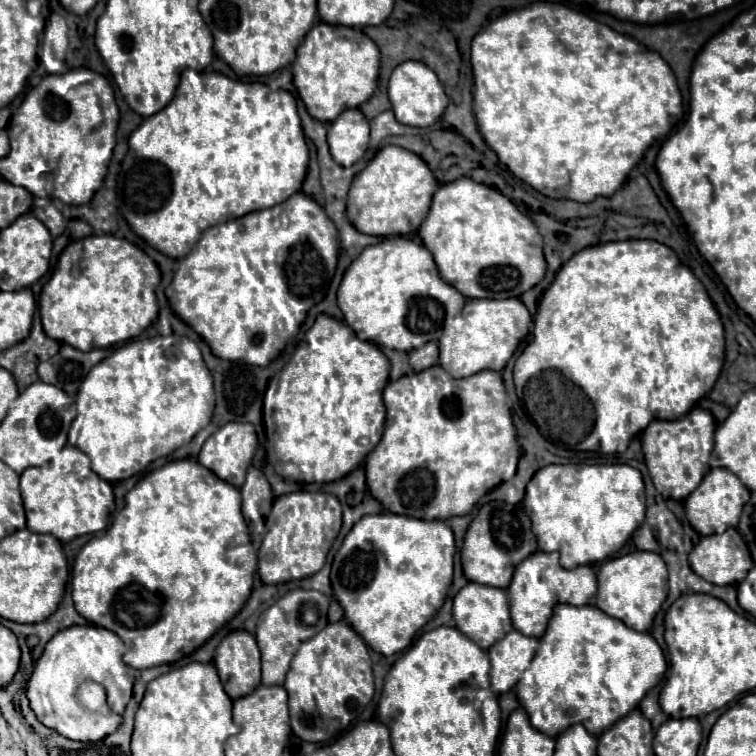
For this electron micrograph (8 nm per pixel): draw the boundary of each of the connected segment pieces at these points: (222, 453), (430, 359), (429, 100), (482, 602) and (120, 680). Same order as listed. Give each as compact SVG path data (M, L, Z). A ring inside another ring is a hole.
M226 423L206 439L198 461L234 487L242 487L258 437L250 423Z
M430 341L424 347L410 351L408 355L410 355L412 369L414 371L422 371L422 369L428 369L428 367L432 367L432 365L438 363L438 345Z
M404 61L392 71L388 81L388 97L398 121L412 127L428 127L436 123L448 105L448 97L444 93L442 83L438 81L436 73L422 61Z
M468 583L466 587L462 587L458 591L458 595L454 597L452 615L454 615L456 627L484 651L490 645L494 645L494 641L498 637L502 637L504 633L508 633L512 629L508 599L506 599L504 589L496 589L496 587L488 587L488 585L480 585L480 583Z
M74 625L56 633L48 641L42 657L36 661L26 689L30 707L38 721L74 741L94 743L114 733L122 723L124 707L128 705L133 693L133 681L130 681L128 667L122 661L124 651L126 647L116 633L96 625ZM88 679L100 683L106 689L108 707L112 711L110 715L88 711L78 703L76 689Z

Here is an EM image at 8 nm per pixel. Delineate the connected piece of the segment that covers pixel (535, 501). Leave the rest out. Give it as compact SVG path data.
M548 465L536 471L526 491L528 497L523 498L522 505L528 507L528 517L532 521L538 547L546 553L556 551L560 555L560 565L564 569L592 565L616 553L642 525L646 513L642 475L638 469L630 465Z

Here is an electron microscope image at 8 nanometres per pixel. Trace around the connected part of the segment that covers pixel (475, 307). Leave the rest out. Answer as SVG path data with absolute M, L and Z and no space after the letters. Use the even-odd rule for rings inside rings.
M468 299L452 327L440 337L440 367L452 377L470 377L478 371L502 371L518 345L528 337L532 315L520 299Z

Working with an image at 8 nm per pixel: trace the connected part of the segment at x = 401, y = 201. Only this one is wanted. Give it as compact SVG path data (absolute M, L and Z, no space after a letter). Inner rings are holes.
M388 145L382 147L376 157L356 175L348 193L346 215L354 227L366 235L410 235L418 231L420 223L430 211L430 201L436 189L438 181L416 153Z

